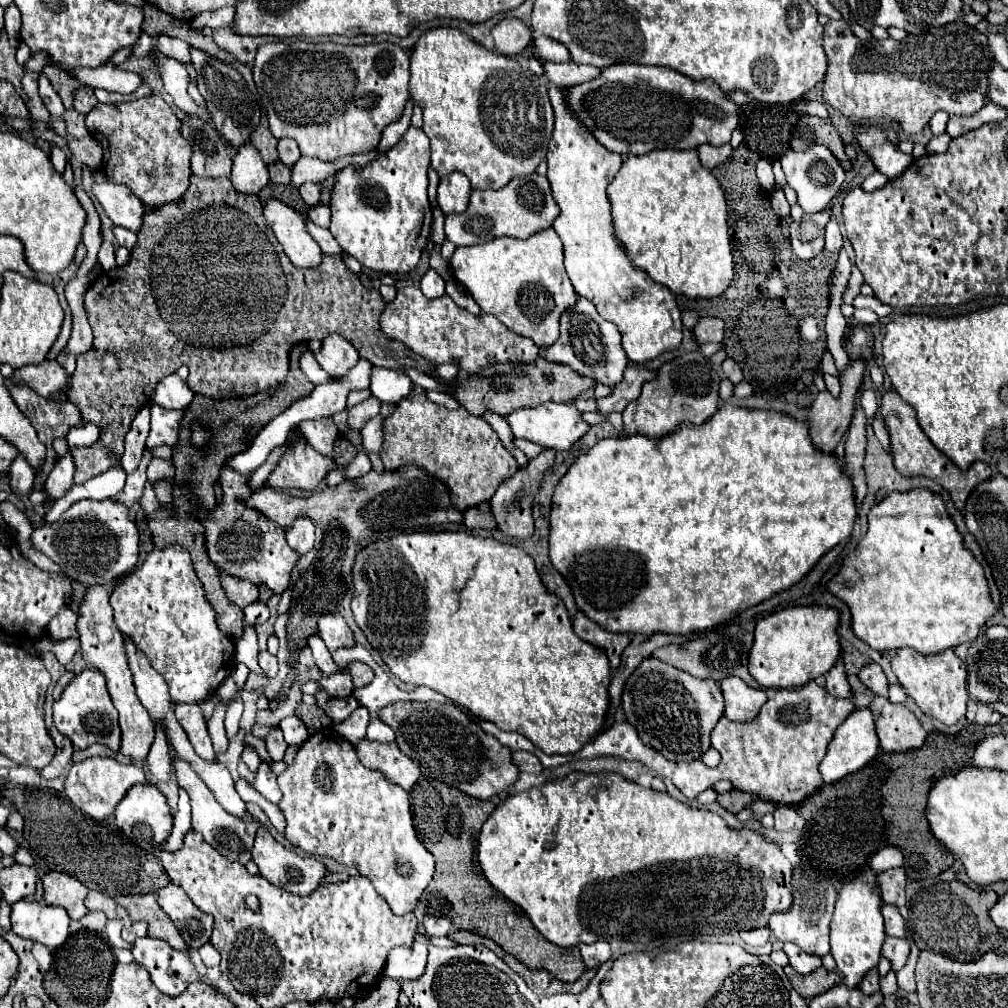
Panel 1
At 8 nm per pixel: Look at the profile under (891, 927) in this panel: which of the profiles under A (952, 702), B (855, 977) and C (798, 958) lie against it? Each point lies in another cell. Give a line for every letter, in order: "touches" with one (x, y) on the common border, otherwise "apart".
A: apart
B: touches (882, 920)
C: apart

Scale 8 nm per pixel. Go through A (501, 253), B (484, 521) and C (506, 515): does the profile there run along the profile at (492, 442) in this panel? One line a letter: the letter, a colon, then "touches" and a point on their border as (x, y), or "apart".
A: apart
B: touches (475, 505)
C: touches (501, 483)

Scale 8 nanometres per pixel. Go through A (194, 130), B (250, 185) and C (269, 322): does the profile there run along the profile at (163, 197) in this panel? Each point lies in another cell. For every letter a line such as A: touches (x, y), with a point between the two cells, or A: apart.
A: touches (190, 146)
B: apart
C: touches (174, 200)

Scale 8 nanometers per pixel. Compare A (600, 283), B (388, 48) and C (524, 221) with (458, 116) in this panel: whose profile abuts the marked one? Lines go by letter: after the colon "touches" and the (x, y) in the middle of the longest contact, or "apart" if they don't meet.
A: touches (553, 116)
B: touches (409, 75)
C: touches (505, 185)

